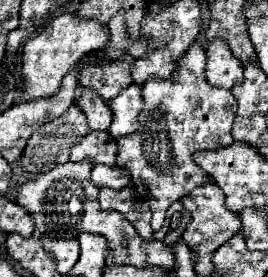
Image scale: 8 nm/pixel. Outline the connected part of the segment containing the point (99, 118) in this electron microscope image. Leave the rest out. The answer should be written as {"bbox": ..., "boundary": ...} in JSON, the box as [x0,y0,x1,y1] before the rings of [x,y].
{"bbox":[76,89,112,131],"boundary":[[[88,89],[78,97],[76,103],[86,113],[90,129],[100,129],[100,131],[108,129],[108,125],[112,123],[112,109],[108,109],[108,103],[98,93],[92,93]]]}

